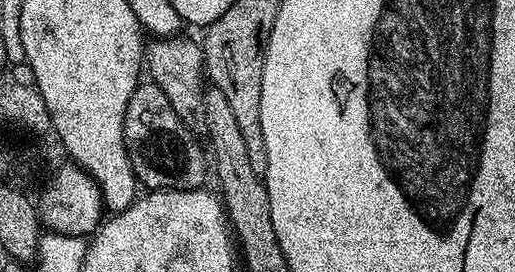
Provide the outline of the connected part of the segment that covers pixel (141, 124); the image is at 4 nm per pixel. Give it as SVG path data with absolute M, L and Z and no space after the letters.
M152 81L138 82L127 101L125 110L125 148L138 184L145 186L146 183L146 188L159 191L195 191L204 188L207 155L203 147L201 152L200 145L193 139L196 139L194 132L185 127L183 121L179 121L175 109L171 109L171 101L167 101L167 93L163 93L163 89L159 89L159 85L155 85Z

